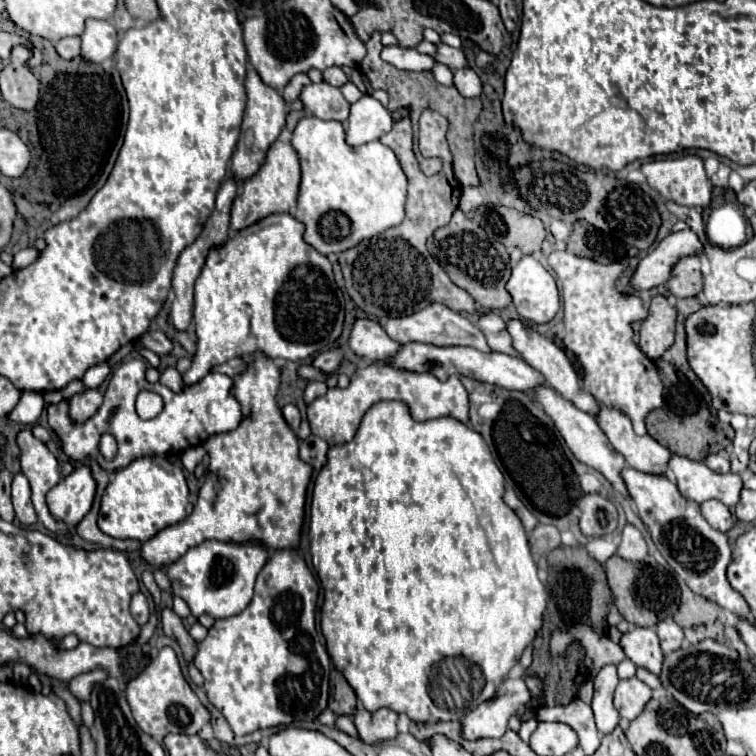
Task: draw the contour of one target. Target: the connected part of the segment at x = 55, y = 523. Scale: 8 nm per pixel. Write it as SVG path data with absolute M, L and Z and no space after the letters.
M23 430L17 436L17 444L21 448L21 470L31 484L31 490L33 490L31 500L33 500L33 506L37 510L39 520L43 522L43 526L49 532L55 532L59 536L71 536L71 532L75 528L73 526L67 528L65 522L53 518L49 508L47 508L47 502L45 502L47 492L61 480L57 458L29 430Z

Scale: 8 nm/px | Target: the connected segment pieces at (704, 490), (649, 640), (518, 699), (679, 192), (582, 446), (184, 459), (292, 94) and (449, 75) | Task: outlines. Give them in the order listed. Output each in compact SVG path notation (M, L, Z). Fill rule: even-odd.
M675 454L669 468L677 480L679 492L697 504L707 500L721 500L725 506L735 506L741 498L743 478L739 474L717 474L709 470L705 462L693 462Z
M633 626L629 632L623 634L621 648L625 650L627 658L633 660L637 666L647 668L653 674L661 674L663 650L653 628Z
M507 678L497 696L479 704L461 720L461 736L465 740L479 738L501 738L507 732L507 722L515 716L527 702L531 692L523 678Z
M681 156L681 158L665 158L665 160L653 160L645 162L641 166L641 172L647 176L647 182L651 188L655 188L665 200L671 200L681 206L693 206L693 208L705 208L711 202L711 182L705 174L703 160L699 156Z
M539 388L535 390L535 400L543 406L543 410L547 412L547 416L551 416L551 420L555 422L557 430L561 432L561 436L565 438L565 444L571 448L571 452L575 454L575 458L579 462L583 462L585 466L595 468L597 472L601 472L617 492L621 492L623 496L629 498L625 482L621 478L621 470L625 468L625 458L609 444L607 436L603 434L603 430L599 428L599 424L595 422L593 416L589 416L587 412L581 412L579 408L575 408L569 400L563 400L563 396L559 396L553 388Z
M202 446L187 448L180 455L180 461L185 470L193 473L196 466L202 461L206 451Z
M297 74L297 76L293 76L293 80L283 88L283 92L281 92L281 96L283 96L283 100L287 102L287 104L291 104L291 102L295 102L297 98L299 98L299 92L301 92L301 88L303 86L307 86L311 80L309 80L309 76L307 74Z
M435 64L433 66L433 74L435 74L435 80L445 84L445 86L453 86L453 72L445 66L445 64Z

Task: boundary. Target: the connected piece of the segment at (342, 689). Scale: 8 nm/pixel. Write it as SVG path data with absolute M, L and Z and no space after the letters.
M337 670L331 672L331 684L333 684L333 694L329 698L329 708L335 714L353 716L355 710L357 710L357 696L355 696L353 688L347 684L343 674L337 672Z

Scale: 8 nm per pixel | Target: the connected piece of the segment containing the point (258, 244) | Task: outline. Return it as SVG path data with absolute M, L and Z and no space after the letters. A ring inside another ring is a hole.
M273 214L239 230L223 248L215 248L195 282L195 332L197 352L191 368L183 374L187 384L199 382L213 366L231 358L253 358L257 354L285 360L305 360L323 346L333 344L343 330L343 292L333 280L331 262L303 240L303 224L291 214Z

